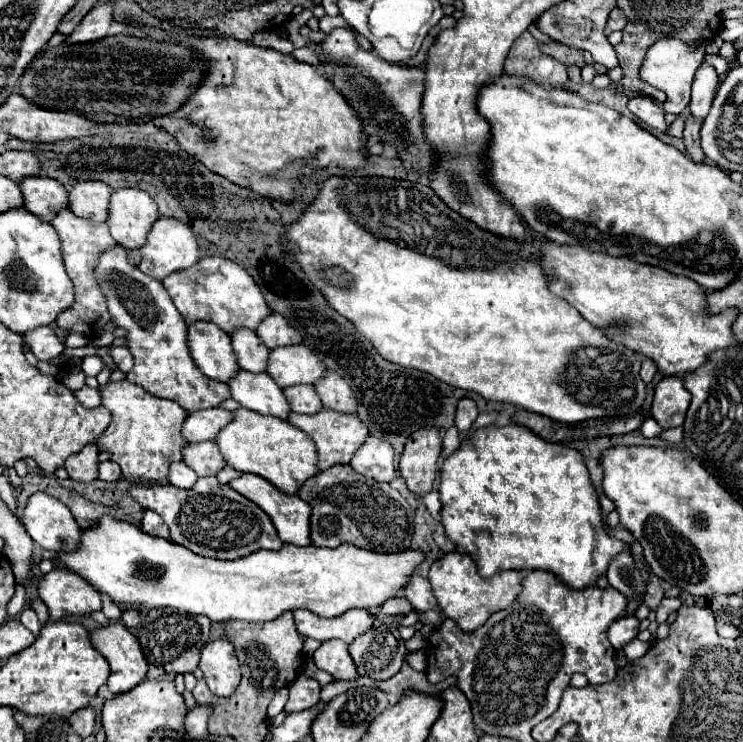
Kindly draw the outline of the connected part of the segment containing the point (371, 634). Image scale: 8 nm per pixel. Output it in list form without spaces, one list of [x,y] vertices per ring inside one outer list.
[[[376,625],[368,633],[354,639],[348,647],[358,675],[384,681],[396,675],[404,663],[406,647],[396,627]]]

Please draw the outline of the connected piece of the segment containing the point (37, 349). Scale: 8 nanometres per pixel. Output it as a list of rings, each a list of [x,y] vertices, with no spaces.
[[[38,327],[36,331],[30,331],[24,337],[24,345],[32,349],[32,353],[38,359],[56,359],[62,357],[66,345],[56,337],[54,329],[50,327]]]

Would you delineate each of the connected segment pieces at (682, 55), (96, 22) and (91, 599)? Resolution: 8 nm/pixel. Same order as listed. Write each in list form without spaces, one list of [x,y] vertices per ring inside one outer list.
[[[666,37],[666,39],[656,41],[648,49],[646,59],[640,67],[640,79],[646,81],[648,85],[656,87],[656,89],[662,89],[666,93],[666,101],[664,101],[664,111],[666,113],[680,115],[684,111],[684,107],[690,103],[690,85],[692,85],[696,69],[704,61],[706,45],[708,45],[706,41],[686,43],[686,41],[680,41],[676,37]]]
[[[102,3],[100,7],[94,7],[74,29],[72,35],[66,37],[66,43],[88,43],[98,41],[108,35],[112,23],[112,5]]]
[[[52,569],[38,581],[38,597],[48,607],[50,619],[100,611],[100,593],[80,575],[68,569]]]

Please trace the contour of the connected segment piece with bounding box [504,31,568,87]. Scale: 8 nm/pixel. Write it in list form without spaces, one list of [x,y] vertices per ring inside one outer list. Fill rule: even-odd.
[[[524,31],[510,47],[510,53],[504,63],[504,71],[508,75],[552,87],[562,87],[568,83],[566,67],[560,61],[540,53],[538,41],[530,35],[530,31]]]

